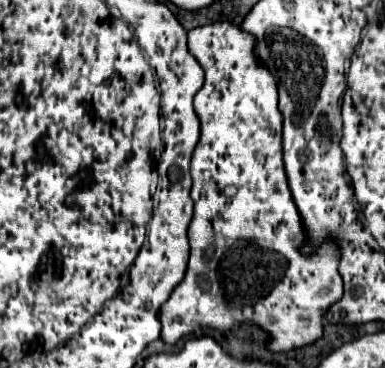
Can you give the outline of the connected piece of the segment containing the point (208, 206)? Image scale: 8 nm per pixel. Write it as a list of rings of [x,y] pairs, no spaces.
[[[213,22],[189,30],[189,50],[205,70],[205,84],[195,94],[201,138],[191,158],[191,198],[195,202],[195,214],[187,232],[191,256],[185,278],[161,306],[161,336],[167,344],[175,344],[199,324],[229,330],[237,320],[253,320],[271,334],[269,348],[273,352],[301,348],[321,338],[323,314],[343,294],[343,282],[337,272],[339,256],[333,244],[309,258],[299,254],[305,232],[283,170],[283,116],[277,108],[277,84],[269,70],[255,60],[253,46],[255,38],[229,22]]]

